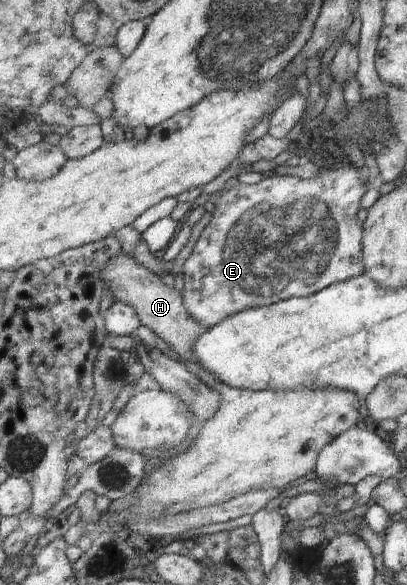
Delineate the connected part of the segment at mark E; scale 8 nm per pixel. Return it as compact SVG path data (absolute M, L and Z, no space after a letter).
M333 162L333 164L320 164L321 174L311 179L301 180L295 176L269 176L258 184L247 185L236 183L230 188L225 188L219 194L219 198L214 203L216 210L212 214L212 220L202 231L200 237L194 245L193 252L184 263L182 288L183 300L187 312L191 314L193 320L201 322L207 328L215 327L219 322L231 318L237 312L243 312L245 308L257 305L271 305L291 299L294 297L307 297L329 286L365 275L365 262L363 262L364 228L357 222L357 212L361 206L361 198L367 194L371 188L368 178L363 174L361 168L357 168L353 163Z

